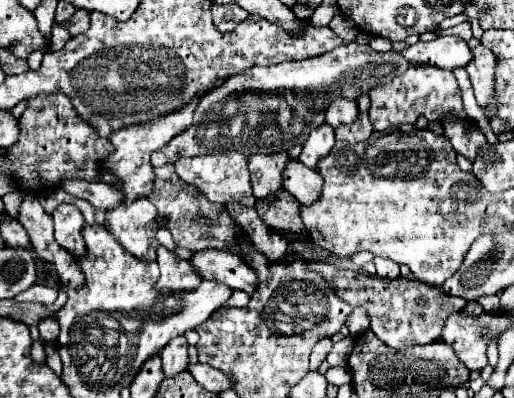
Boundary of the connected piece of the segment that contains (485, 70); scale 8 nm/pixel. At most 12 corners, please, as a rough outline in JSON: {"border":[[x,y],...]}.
{"border":[[485,46],[471,50],[465,66],[475,98],[495,110],[495,54]]}

